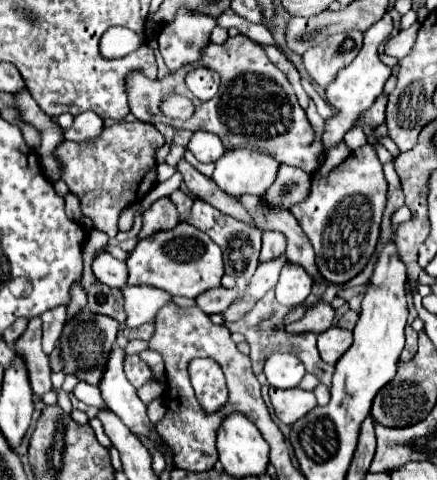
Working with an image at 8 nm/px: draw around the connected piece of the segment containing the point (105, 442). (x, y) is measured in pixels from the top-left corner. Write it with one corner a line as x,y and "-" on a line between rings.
93,418
89,421
89,424
93,428
98,442
106,448
112,447
111,441
104,433
101,422
97,418

